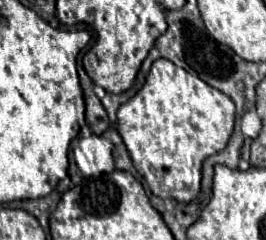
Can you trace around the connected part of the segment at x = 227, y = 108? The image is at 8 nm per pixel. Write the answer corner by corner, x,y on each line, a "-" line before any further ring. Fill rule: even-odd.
156,59
146,77
144,87
118,109
118,133
134,161
136,171
144,177
150,191
162,199
190,203
200,193
202,161
222,151
234,129
236,107
228,95
204,83
198,75
190,75
168,59

